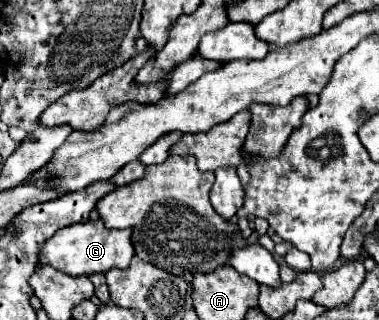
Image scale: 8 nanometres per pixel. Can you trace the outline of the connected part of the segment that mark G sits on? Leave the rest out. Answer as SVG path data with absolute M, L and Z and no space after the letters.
M89 220L83 224L67 226L55 232L55 236L51 236L47 244L43 244L43 248L39 250L39 266L55 266L55 270L69 276L83 276L83 274L89 276L97 272L105 274L109 268L127 268L135 254L131 244L131 232L133 232L131 228L107 230L101 220L97 222Z

